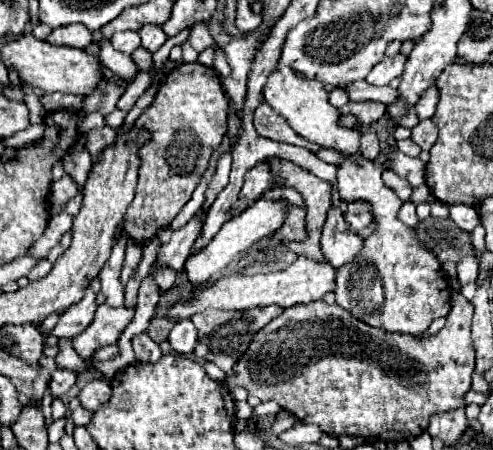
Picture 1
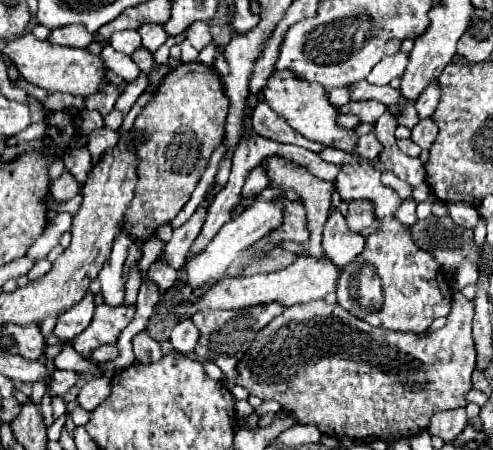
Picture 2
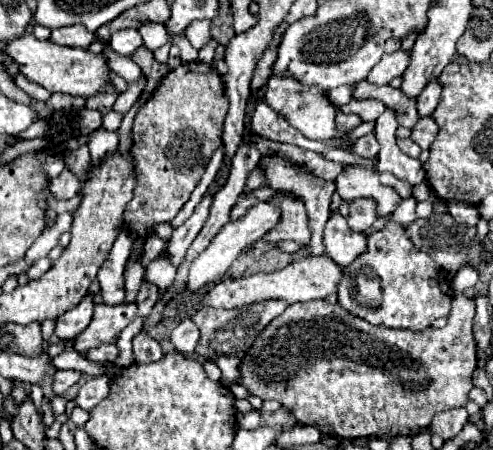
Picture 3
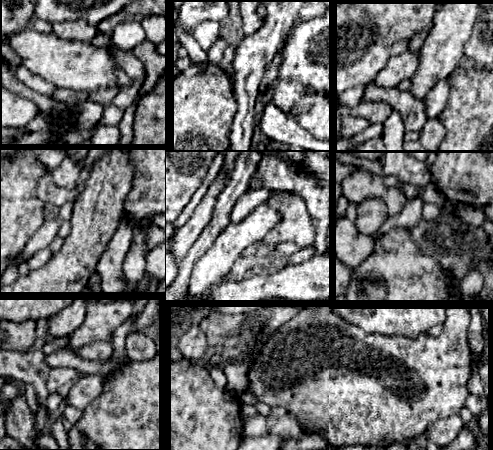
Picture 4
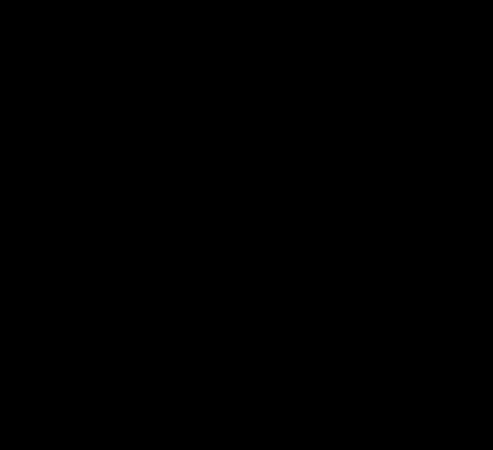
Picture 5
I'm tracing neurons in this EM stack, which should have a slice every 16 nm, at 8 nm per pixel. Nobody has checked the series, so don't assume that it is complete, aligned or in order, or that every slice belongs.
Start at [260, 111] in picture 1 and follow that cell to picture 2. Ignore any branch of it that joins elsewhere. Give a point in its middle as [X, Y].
[273, 126]

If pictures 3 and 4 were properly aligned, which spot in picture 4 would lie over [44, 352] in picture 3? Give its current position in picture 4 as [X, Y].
[38, 350]

